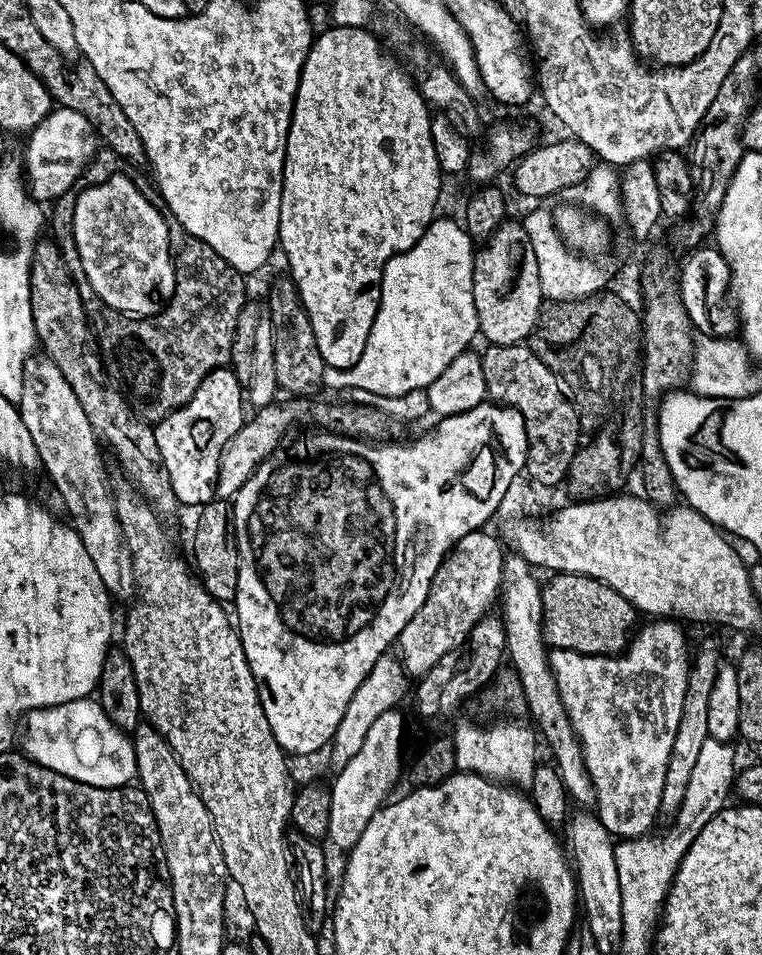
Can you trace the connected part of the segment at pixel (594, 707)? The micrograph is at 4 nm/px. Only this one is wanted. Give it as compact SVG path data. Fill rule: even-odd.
M656 618L643 628L635 629L634 635L628 642L628 647L623 654L615 656L587 656L578 654L574 650L562 650L554 648L549 651L548 661L552 667L552 673L558 686L558 694L564 703L566 714L572 723L572 729L576 731L577 738L584 751L586 770L592 779L596 804L594 812L599 817L602 826L606 828L613 838L635 840L638 836L647 836L653 831L652 823L657 823L660 803L662 802L662 782L666 782L666 766L670 762L670 750L674 750L674 734L678 730L678 721L682 719L682 702L686 698L686 686L688 685L688 669L690 667L690 648L688 652L688 640L684 632L679 628L677 621L672 618Z

